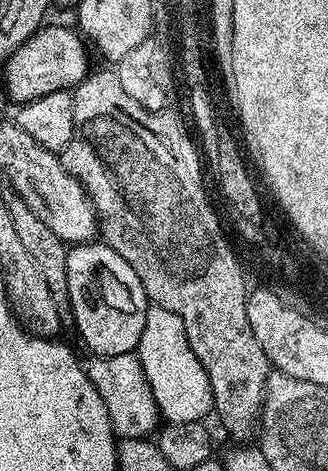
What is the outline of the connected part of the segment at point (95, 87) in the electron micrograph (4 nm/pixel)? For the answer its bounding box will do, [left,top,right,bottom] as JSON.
[60,70,272,445]

